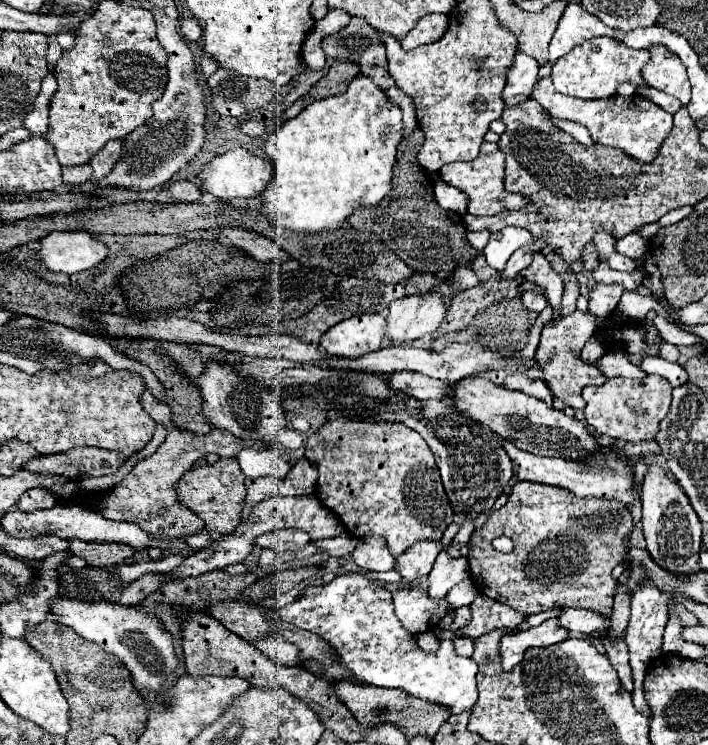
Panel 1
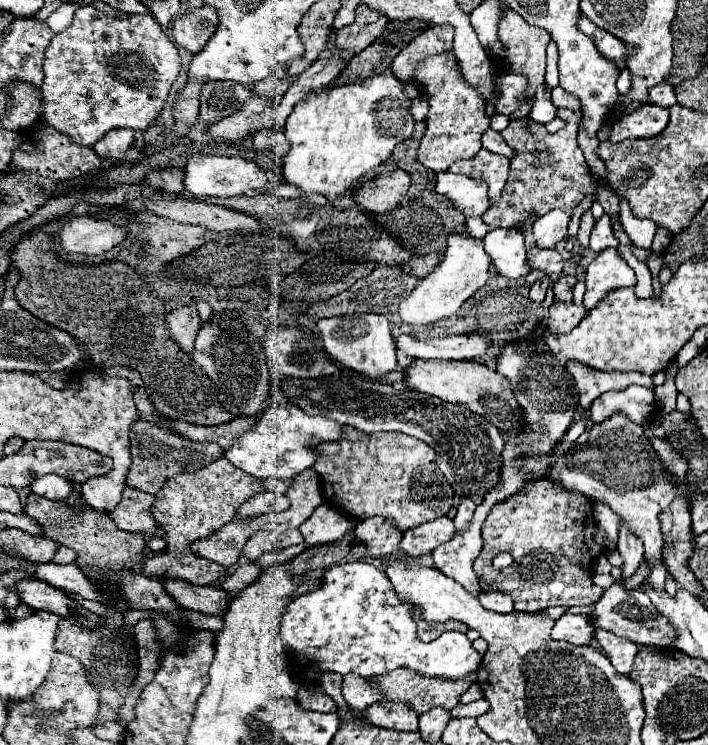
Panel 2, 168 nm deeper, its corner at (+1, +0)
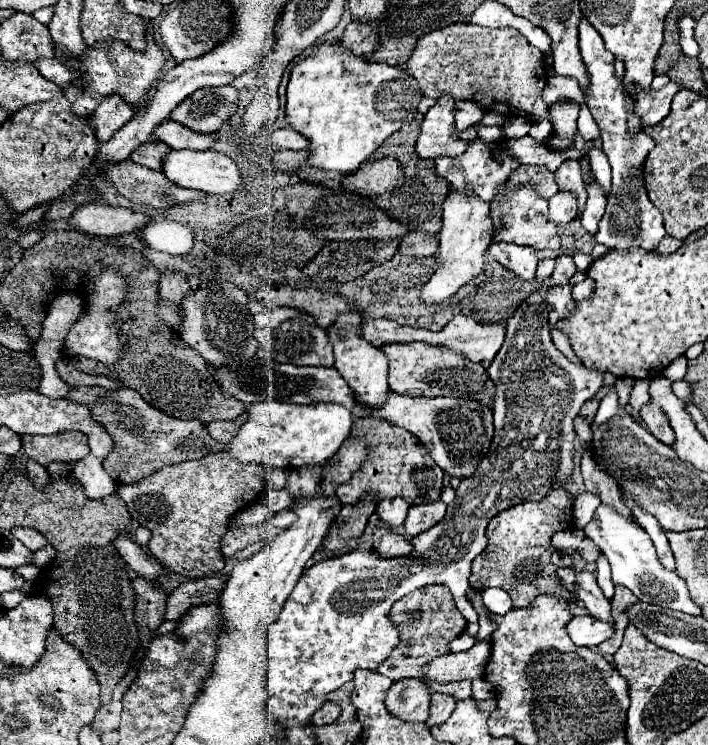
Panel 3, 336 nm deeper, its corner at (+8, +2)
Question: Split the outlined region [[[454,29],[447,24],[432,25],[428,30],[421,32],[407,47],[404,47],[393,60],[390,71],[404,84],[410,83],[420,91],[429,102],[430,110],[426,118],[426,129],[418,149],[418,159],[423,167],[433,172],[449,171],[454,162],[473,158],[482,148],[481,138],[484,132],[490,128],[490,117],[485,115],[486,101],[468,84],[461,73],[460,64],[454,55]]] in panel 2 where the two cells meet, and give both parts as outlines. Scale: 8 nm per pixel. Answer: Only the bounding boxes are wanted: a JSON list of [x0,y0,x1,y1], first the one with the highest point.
[[390,24,454,91],[416,53,490,173]]

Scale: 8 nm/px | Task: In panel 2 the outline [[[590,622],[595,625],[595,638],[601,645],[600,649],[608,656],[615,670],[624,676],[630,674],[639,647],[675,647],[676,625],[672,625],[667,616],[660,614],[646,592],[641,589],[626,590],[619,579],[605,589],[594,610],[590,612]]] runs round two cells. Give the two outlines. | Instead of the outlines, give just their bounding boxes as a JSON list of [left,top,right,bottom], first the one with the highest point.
[[590,579,676,647],[595,629,639,676]]

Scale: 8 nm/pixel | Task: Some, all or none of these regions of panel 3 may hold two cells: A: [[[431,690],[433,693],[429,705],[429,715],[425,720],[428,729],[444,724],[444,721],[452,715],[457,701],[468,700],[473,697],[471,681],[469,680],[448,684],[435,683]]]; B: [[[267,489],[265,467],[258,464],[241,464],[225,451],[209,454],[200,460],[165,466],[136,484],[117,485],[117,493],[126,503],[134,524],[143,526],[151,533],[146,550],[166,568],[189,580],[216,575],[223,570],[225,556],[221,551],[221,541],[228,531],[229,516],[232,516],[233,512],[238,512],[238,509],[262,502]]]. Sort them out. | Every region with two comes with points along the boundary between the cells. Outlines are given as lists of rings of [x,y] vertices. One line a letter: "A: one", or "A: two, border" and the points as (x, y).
A: two, border (433, 691), (448, 693), (456, 701)
B: one

